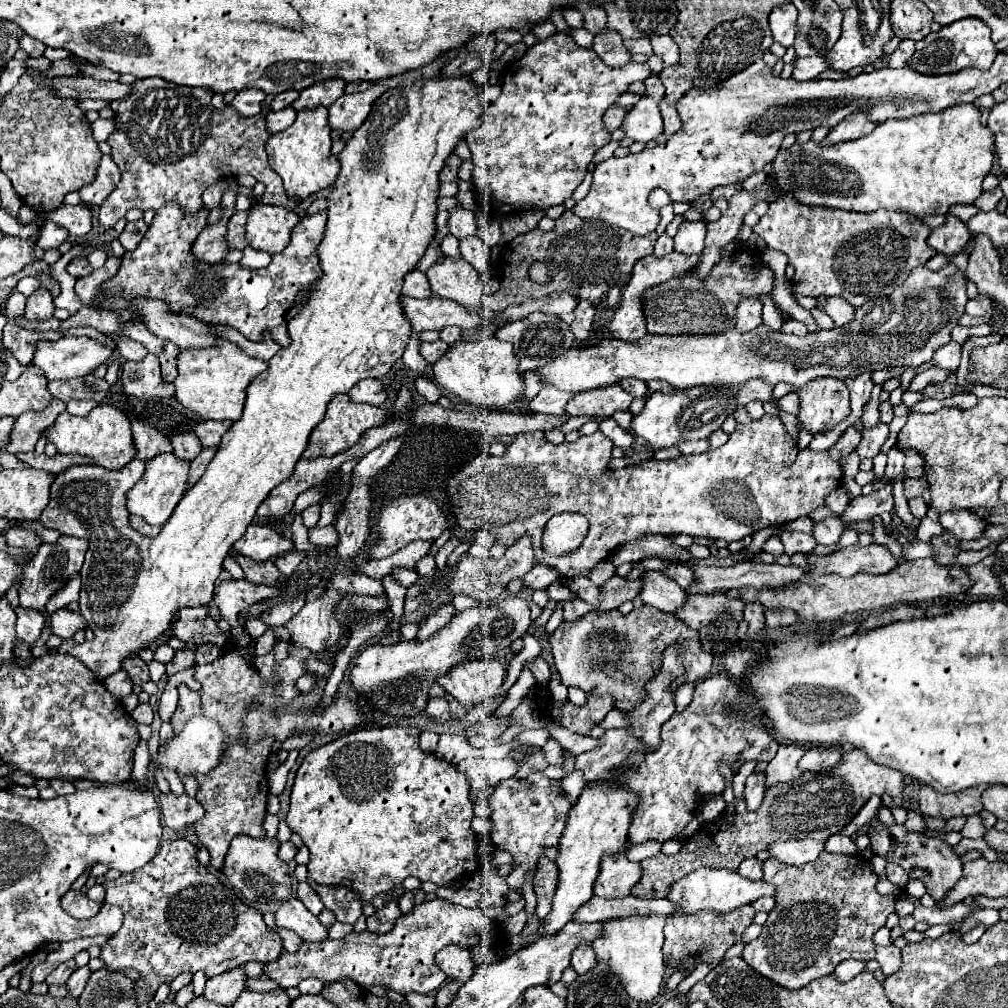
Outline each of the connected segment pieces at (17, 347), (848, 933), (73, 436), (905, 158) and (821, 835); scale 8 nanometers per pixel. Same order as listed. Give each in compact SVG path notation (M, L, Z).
M7 324L3 330L3 346L19 360L21 366L27 366L33 358L37 340L58 340L62 336L62 332L33 332L33 330L23 330L17 324Z
M819 854L815 862L807 862L803 866L787 866L779 860L763 862L763 880L775 886L775 908L769 912L767 922L763 924L761 936L749 944L745 944L743 960L763 974L771 978L783 988L797 990L807 986L813 980L829 976L835 966L847 958L855 960L875 960L875 942L873 934L879 926L885 926L887 916L893 914L895 898L881 896L875 890L877 876L871 870L871 862L861 856L843 856L843 854Z
M107 404L95 406L87 416L73 416L69 412L63 412L57 418L55 426L47 428L41 436L47 438L47 442L55 444L59 454L79 454L79 456L87 456L95 464L99 464L103 468L109 468L109 470L123 468L135 456L129 418L121 410L117 410L115 406L107 406Z
M959 104L959 106L949 106L947 110L941 110L939 114L919 114L919 118L889 118L887 122L879 124L871 134L859 138L859 140L849 140L849 142L839 142L839 144L831 144L831 146L821 146L815 140L809 142L795 142L791 148L787 150L779 150L777 158L771 164L771 172L769 178L773 182L777 182L779 194L791 194L799 204L805 206L823 206L823 208L841 208L841 210L853 210L853 212L875 212L877 208L887 208L887 210L899 210L899 212L907 212L911 216L923 218L927 214L947 214L949 208L953 204L973 204L977 200L977 196L981 194L981 182L983 178L989 174L991 166L993 166L993 134L987 126L981 124L981 112L979 108L975 108L973 104Z
M859 748L843 752L843 758L831 770L805 772L795 782L777 784L765 792L759 810L749 812L745 802L729 804L711 824L703 824L691 838L683 842L677 856L653 856L641 862L641 880L633 886L631 894L637 898L665 898L671 882L685 874L707 866L707 868L731 868L753 858L759 850L765 850L773 840L793 838L815 838L827 840L831 834L841 832L855 814L865 806L869 796L891 794L899 796L903 790L903 774L881 766L867 758Z

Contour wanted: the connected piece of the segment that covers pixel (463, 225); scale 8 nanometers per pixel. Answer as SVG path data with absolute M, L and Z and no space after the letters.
M463 206L451 208L449 210L449 218L447 218L447 228L457 238L465 238L465 236L475 234L477 226L475 226L473 210L465 210Z

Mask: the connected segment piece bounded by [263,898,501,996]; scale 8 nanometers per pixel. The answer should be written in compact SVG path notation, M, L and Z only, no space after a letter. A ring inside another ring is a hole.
M435 898L431 902L421 902L415 910L401 914L387 934L371 934L371 930L351 932L339 940L323 940L323 942L301 942L297 952L283 950L279 960L263 966L265 974L277 982L281 988L297 986L305 978L317 978L321 982L335 982L339 978L353 978L361 988L383 986L399 994L419 992L433 994L441 982L445 982L445 974L435 964L435 954L447 944L459 944L463 948L471 948L481 940L491 940L493 946L500 942L500 930L495 922L487 918L481 908L465 908L453 904L449 900Z

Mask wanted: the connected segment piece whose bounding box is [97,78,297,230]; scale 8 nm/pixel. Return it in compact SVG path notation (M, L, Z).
M141 78L135 80L131 88L133 90L127 98L121 98L119 102L109 102L115 112L115 132L109 136L109 144L113 148L111 156L121 170L121 180L119 186L115 186L115 190L109 194L109 198L105 198L99 206L97 220L103 230L113 228L115 222L123 218L125 212L131 208L159 210L167 202L175 202L185 214L197 214L205 208L201 202L201 194L207 186L211 186L221 176L239 174L251 174L255 180L261 180L267 186L261 196L265 204L277 204L293 210L297 202L285 196L279 174L275 174L275 170L271 170L267 162L265 144L271 134L267 132L261 114L245 118L233 106L227 106L225 110L215 110L211 104L213 92L209 88L177 86L163 78Z

